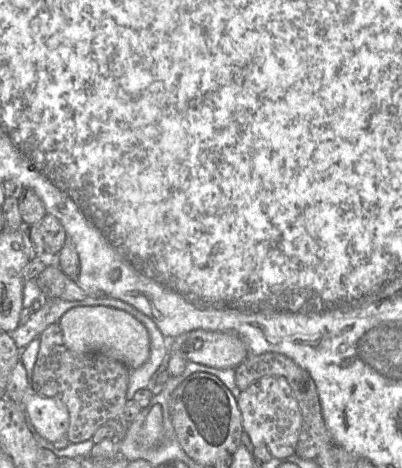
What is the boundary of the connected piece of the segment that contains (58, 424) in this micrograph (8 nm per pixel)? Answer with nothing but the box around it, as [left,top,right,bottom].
[23,392,70,443]

